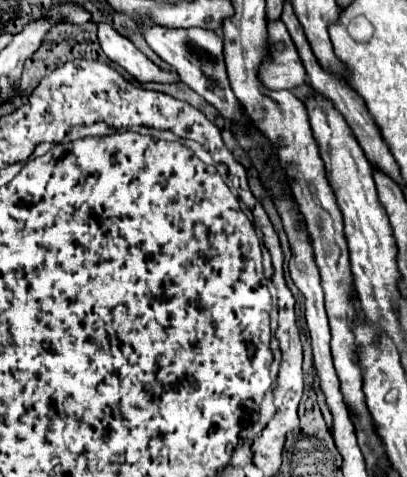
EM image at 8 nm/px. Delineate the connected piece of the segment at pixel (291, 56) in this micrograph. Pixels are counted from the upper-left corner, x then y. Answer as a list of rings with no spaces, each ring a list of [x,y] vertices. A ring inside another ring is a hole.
[[[282,20],[268,24],[268,42],[270,60],[260,68],[260,80],[264,82],[264,86],[270,90],[294,90],[306,84],[308,76],[304,64]]]

